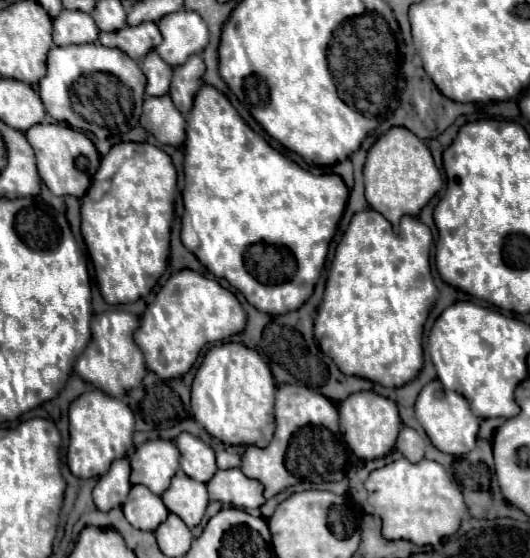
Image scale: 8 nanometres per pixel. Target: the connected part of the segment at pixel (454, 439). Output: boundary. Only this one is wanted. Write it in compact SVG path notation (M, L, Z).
M439 379L427 383L421 389L419 399L415 403L415 415L417 415L417 421L421 423L421 427L425 429L425 433L429 435L431 443L439 451L451 453L451 455L463 455L463 453L469 453L471 449L475 449L479 419L471 413L469 401L463 395L459 395L451 389L445 389Z

